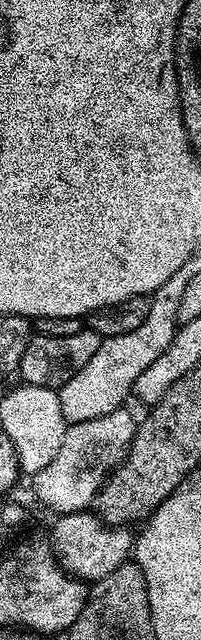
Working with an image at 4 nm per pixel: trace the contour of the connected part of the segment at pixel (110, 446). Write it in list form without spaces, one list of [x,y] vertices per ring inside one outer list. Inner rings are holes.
[[[129,408],[116,410],[95,420],[68,423],[63,444],[55,460],[51,460],[51,464],[47,464],[47,468],[43,468],[38,474],[32,475],[34,496],[47,509],[54,510],[54,515],[57,516],[74,514],[80,510],[88,511],[94,505],[94,496],[101,492],[110,469],[109,457],[112,456],[113,450],[128,451],[133,437],[137,434],[138,425],[138,419],[133,419]]]

